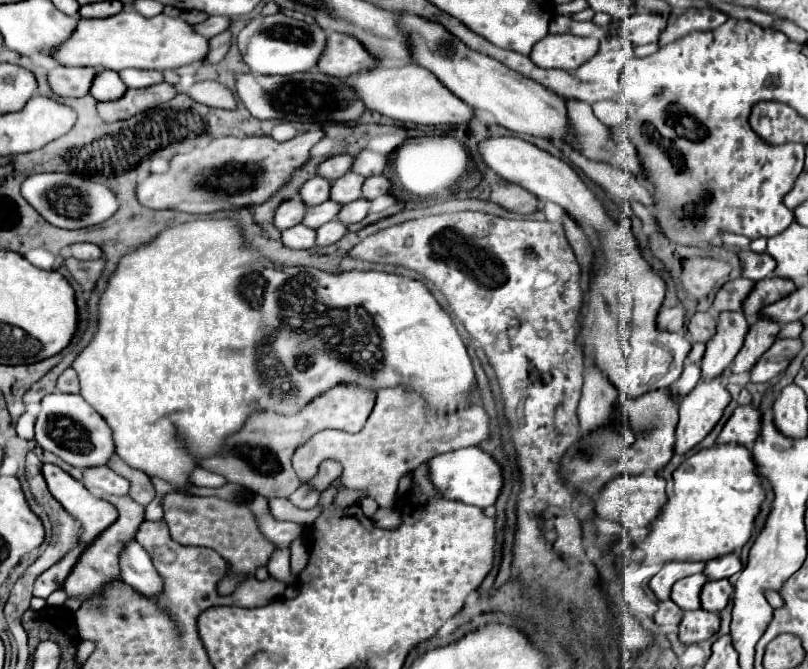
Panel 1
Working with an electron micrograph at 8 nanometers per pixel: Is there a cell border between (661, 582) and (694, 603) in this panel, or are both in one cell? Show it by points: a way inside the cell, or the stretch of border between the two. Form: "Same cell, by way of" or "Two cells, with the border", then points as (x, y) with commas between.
Two cells, with the border (670, 599), (670, 595), (673, 586), (675, 585), (675, 582), (678, 582), (679, 580), (686, 578), (687, 576), (692, 576), (693, 574), (703, 573)

